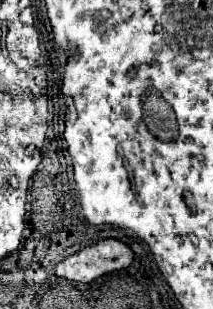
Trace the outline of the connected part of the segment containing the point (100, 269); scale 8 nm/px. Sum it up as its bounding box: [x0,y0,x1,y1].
[56,240,134,282]

